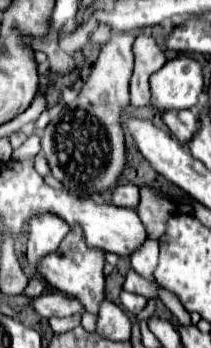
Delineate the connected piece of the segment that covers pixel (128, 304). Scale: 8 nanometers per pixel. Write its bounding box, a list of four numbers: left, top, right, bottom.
[121,291,147,315]

